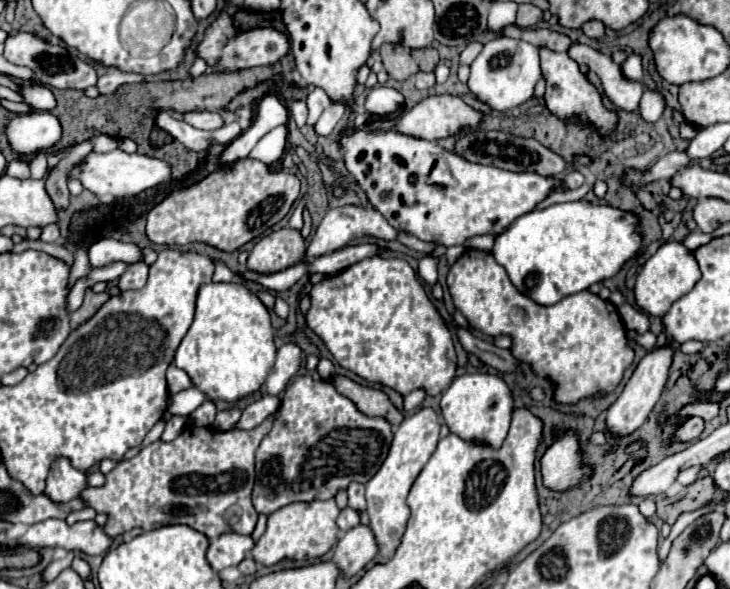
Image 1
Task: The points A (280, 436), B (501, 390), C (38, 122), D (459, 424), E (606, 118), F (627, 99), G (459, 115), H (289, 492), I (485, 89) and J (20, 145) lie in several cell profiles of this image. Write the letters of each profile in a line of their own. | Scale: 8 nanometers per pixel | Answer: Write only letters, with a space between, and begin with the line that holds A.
A H
B D
C J
E
F
G
I

